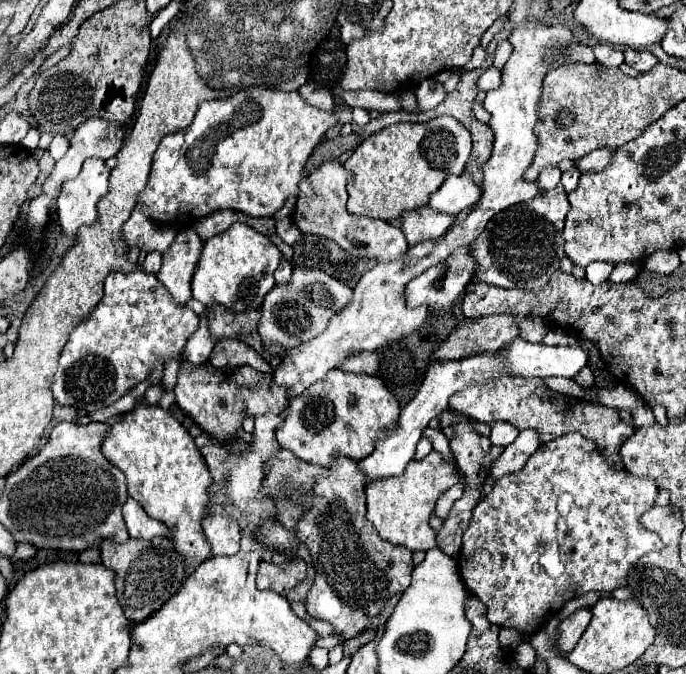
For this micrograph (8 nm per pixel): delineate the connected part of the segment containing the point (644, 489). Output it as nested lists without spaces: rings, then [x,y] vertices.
[[[570,433],[570,435],[564,435],[560,439],[554,439],[550,443],[544,443],[538,447],[538,451],[526,461],[526,465],[518,471],[518,473],[512,473],[512,475],[502,475],[490,493],[486,493],[482,497],[482,501],[474,507],[472,511],[472,519],[468,523],[468,529],[464,531],[464,537],[462,537],[462,549],[456,557],[456,563],[458,563],[458,573],[466,585],[466,589],[478,597],[486,607],[488,607],[488,615],[490,615],[490,623],[498,625],[498,627],[510,627],[510,629],[516,629],[524,639],[532,637],[534,633],[538,633],[562,607],[566,601],[582,595],[582,593],[588,593],[588,591],[600,591],[600,593],[608,593],[608,591],[614,591],[618,587],[624,587],[626,585],[626,577],[628,577],[628,569],[632,565],[636,565],[636,561],[646,555],[648,551],[652,551],[654,547],[658,547],[660,539],[658,535],[654,535],[652,531],[644,529],[642,523],[640,523],[640,517],[654,507],[656,503],[656,497],[658,497],[658,487],[654,483],[654,479],[648,479],[648,477],[636,477],[632,475],[630,471],[626,469],[618,469],[614,467],[604,455],[598,453],[598,447],[594,441],[578,435],[578,433]]]

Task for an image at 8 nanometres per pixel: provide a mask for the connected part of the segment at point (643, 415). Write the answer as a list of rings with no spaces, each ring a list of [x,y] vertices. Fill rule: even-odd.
[[[642,405],[642,407],[632,411],[632,425],[634,427],[648,427],[652,423],[654,423],[654,415],[652,415],[652,409],[648,405]]]

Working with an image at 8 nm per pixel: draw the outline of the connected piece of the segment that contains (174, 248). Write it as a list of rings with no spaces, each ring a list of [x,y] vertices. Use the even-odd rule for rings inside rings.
[[[184,229],[176,235],[174,243],[162,255],[162,267],[156,277],[178,305],[186,305],[186,301],[192,297],[190,279],[196,269],[200,251],[200,237],[192,229]]]

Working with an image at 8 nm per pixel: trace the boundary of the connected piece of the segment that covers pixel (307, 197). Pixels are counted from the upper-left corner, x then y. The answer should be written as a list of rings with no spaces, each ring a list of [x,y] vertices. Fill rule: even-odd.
[[[326,161],[314,173],[304,177],[298,185],[300,193],[298,193],[298,203],[294,211],[296,227],[302,233],[314,233],[314,235],[332,239],[344,251],[356,257],[374,257],[378,261],[390,261],[390,259],[402,257],[408,245],[398,227],[392,227],[382,219],[374,221],[370,217],[356,217],[346,211],[348,181],[350,181],[350,171],[346,171],[340,161]]]

